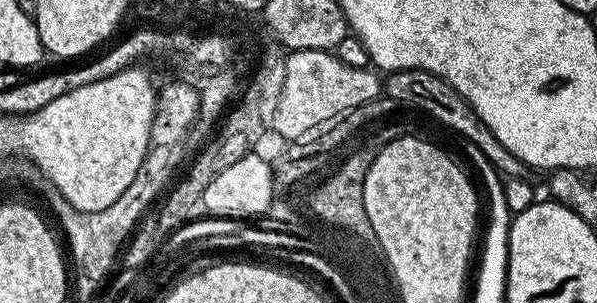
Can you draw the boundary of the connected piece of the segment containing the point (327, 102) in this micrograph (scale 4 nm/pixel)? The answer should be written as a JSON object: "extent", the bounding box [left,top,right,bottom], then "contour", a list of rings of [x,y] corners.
{"extent":[276,50,384,142],"contour":[[[300,50],[286,56],[284,82],[276,103],[278,132],[287,142],[314,140],[332,130],[350,111],[381,97],[384,84],[370,68],[344,66],[333,51]]]}

